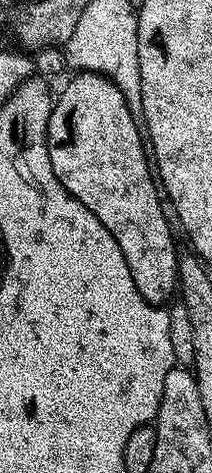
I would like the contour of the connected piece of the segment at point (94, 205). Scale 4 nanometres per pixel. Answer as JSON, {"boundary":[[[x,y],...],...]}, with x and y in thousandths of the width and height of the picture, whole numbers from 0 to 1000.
{"boundary":[[[382,150],[340,161],[349,163],[307,180],[302,195],[259,203],[226,258],[226,321],[255,374],[274,374],[302,397],[368,425],[387,425],[387,433],[406,433],[406,442],[425,442],[425,450],[443,450],[443,459],[462,459],[462,467],[500,476],[500,484],[519,484],[538,510],[557,510],[557,526],[575,526],[575,543],[594,543],[594,562],[613,567],[613,586],[632,586],[651,619],[670,619],[670,628],[689,628],[689,636],[712,641],[788,643],[840,615],[840,533],[830,535],[811,480],[792,474],[797,448],[764,427],[759,406],[708,351],[708,328],[689,317],[665,262],[646,245],[623,243],[594,205],[505,163],[434,150]]]}

